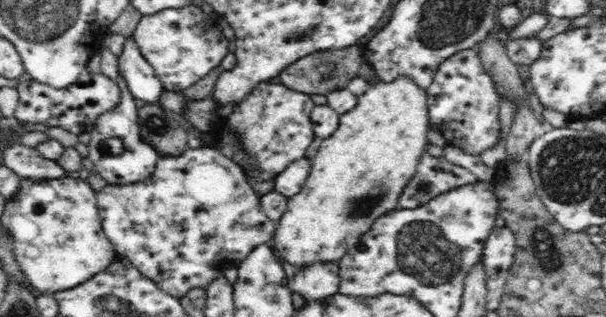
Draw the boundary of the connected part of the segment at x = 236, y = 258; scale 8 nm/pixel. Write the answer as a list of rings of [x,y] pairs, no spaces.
[[[213,146],[189,148],[178,156],[160,157],[155,171],[149,179],[126,185],[105,185],[101,191],[97,191],[96,199],[102,229],[108,237],[109,242],[113,245],[115,252],[127,258],[145,277],[152,279],[159,286],[160,290],[178,299],[185,297],[195,287],[207,289],[207,285],[211,281],[215,281],[217,277],[223,277],[227,269],[238,268],[253,249],[256,249],[259,245],[264,245],[273,237],[277,225],[276,221],[271,220],[262,211],[260,197],[249,186],[249,182],[247,182],[247,177],[243,173],[241,166],[231,158],[223,155],[217,147]]]

